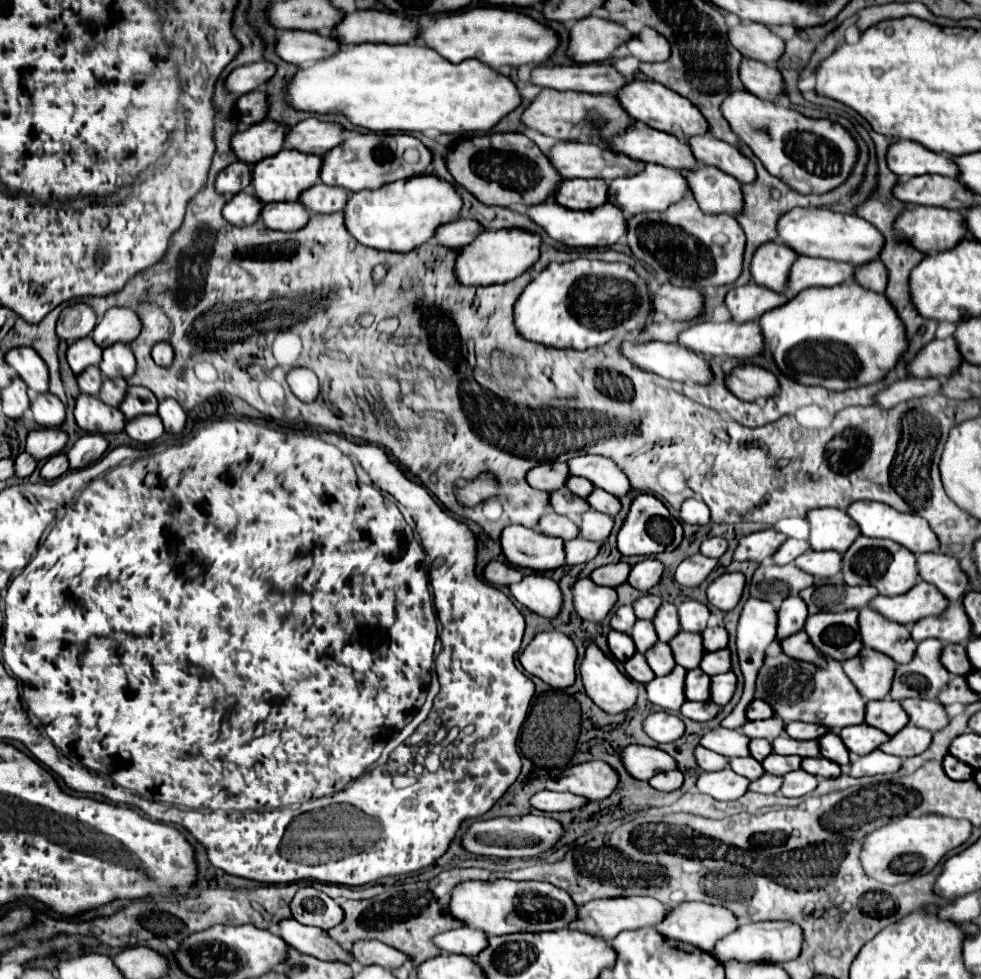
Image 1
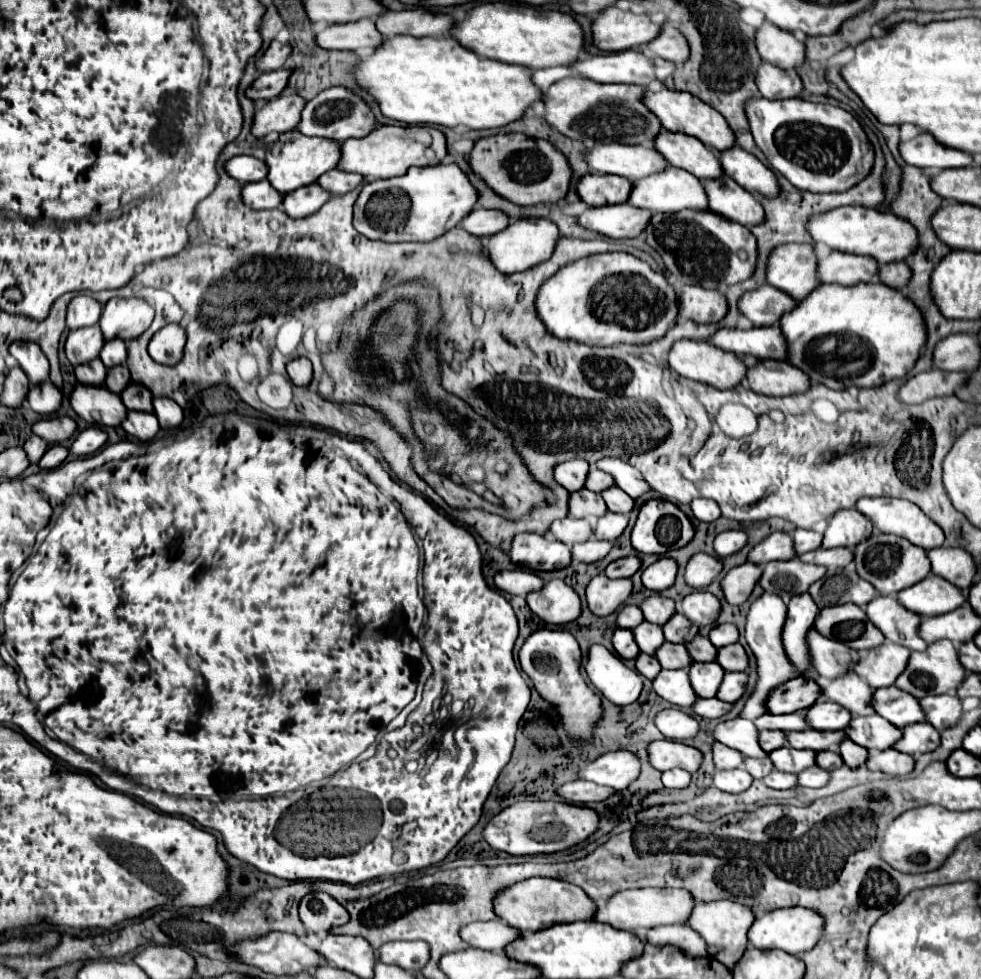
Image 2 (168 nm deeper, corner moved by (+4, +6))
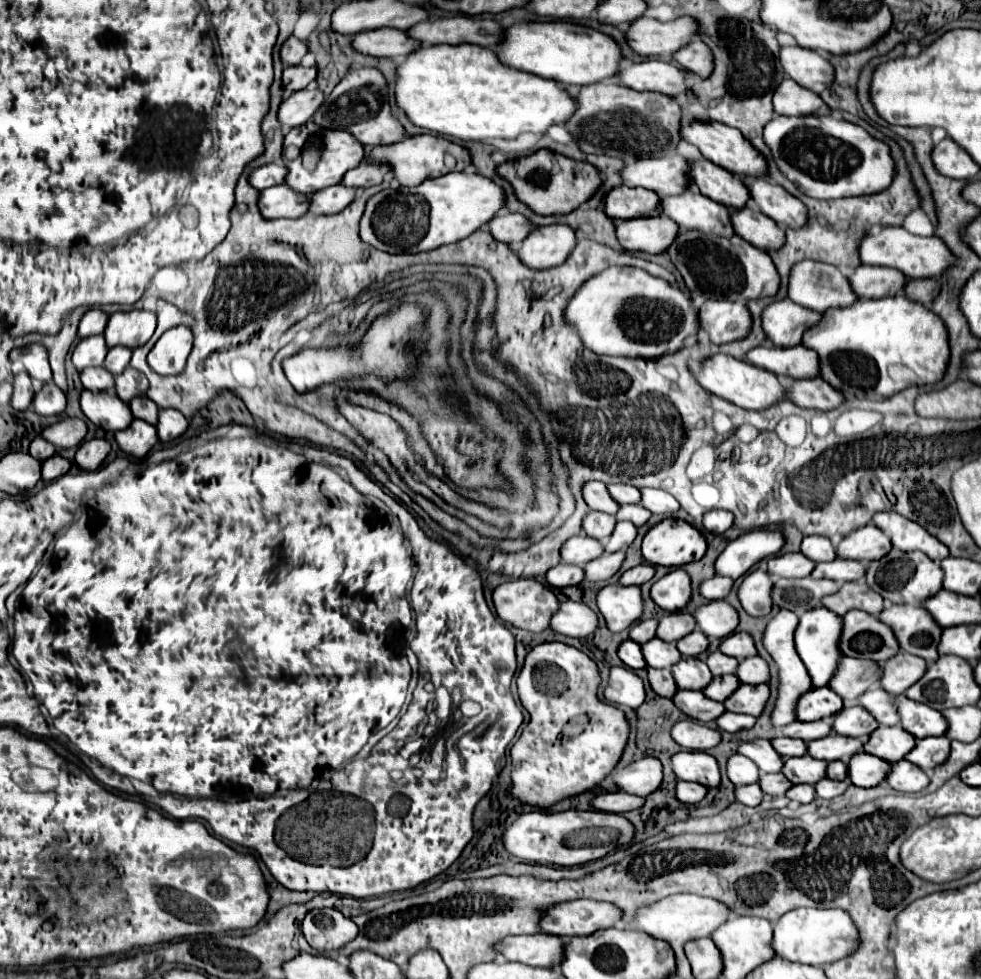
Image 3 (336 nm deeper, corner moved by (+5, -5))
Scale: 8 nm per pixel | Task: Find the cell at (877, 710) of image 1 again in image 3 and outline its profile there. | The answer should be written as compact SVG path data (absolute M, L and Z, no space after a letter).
M905 695L895 697L895 707L901 719L901 727L911 733L917 739L931 737L931 735L943 735L943 729L947 721L943 721L943 715L923 703L911 701Z

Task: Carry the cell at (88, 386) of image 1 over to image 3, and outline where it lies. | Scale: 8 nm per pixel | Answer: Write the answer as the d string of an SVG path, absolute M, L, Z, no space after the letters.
M91 367L81 371L81 383L89 391L113 391L113 375L103 367Z

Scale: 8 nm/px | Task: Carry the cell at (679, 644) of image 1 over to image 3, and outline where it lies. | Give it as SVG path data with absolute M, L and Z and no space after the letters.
M715 651L715 653L709 653L709 657L707 657L705 663L707 663L707 667L711 669L711 673L713 673L715 677L719 677L719 675L725 675L725 673L735 673L737 659L727 657L727 655Z

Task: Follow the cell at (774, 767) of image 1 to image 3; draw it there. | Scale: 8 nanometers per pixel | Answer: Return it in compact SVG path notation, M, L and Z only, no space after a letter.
M795 757L795 759L787 759L781 773L791 781L791 783L811 783L815 785L815 781L825 777L825 761L815 761L813 757Z

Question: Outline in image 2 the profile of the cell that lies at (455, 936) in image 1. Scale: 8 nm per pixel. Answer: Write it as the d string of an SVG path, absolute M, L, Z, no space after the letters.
M492 920L492 922L472 922L470 926L464 926L460 930L460 936L474 948L482 950L492 950L500 952L512 938L520 938L522 932L510 928L502 920Z

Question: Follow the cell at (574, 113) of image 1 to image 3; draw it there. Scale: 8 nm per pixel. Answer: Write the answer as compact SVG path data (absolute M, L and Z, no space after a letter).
M599 81L581 87L573 99L577 111L563 123L563 127L575 137L575 143L583 153L609 155L619 159L649 159L671 153L681 141L677 129L681 107L667 95L623 89L611 81Z

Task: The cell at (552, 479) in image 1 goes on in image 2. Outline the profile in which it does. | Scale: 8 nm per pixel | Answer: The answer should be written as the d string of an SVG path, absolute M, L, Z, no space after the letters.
M574 458L574 460L558 464L554 468L554 476L566 490L576 492L576 490L584 488L584 478L588 476L588 470L590 470L590 466L586 460Z

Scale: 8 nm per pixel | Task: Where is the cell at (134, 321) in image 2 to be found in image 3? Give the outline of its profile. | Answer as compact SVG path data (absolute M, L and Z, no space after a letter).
M145 309L133 311L117 311L109 317L107 327L103 331L107 347L141 347L145 345L155 331L155 313Z

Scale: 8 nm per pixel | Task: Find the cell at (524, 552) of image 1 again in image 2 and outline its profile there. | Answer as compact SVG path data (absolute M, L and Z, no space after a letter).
M518 534L512 542L510 558L516 566L532 570L560 570L572 562L566 544L538 534Z

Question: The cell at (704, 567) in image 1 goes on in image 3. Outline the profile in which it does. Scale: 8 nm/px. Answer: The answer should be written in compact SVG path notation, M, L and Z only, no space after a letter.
M715 575L715 577L711 577L711 579L703 579L703 581L701 581L699 593L701 593L705 599L723 599L723 597L731 591L731 585L733 585L733 579Z

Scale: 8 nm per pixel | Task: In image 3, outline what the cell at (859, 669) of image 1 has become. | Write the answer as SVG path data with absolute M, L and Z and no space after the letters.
M897 653L891 659L887 659L881 665L881 677L879 685L889 695L901 695L905 693L919 677L923 677L925 661L921 657L909 655L909 653Z

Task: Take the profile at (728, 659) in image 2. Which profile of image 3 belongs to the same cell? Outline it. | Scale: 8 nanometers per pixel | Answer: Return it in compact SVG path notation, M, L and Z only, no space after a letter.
M747 657L739 661L735 677L739 683L765 683L769 679L769 667L761 657Z

